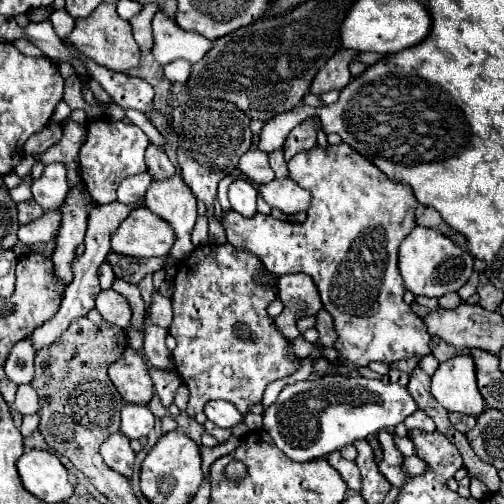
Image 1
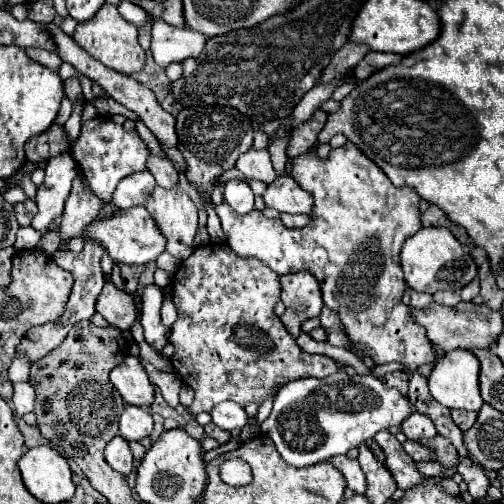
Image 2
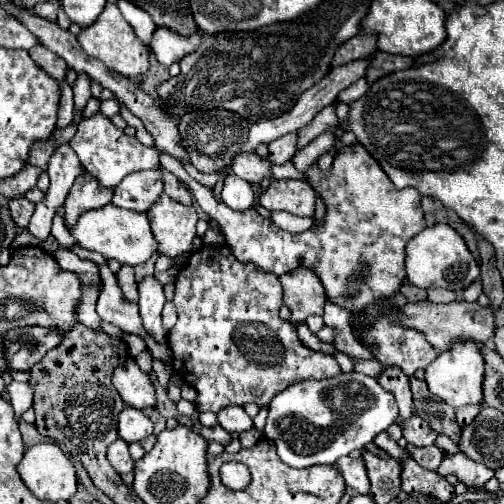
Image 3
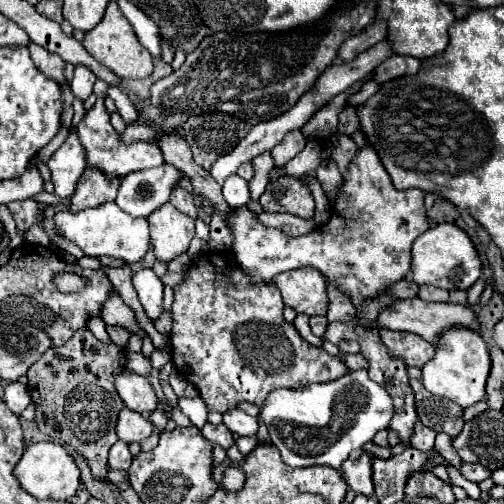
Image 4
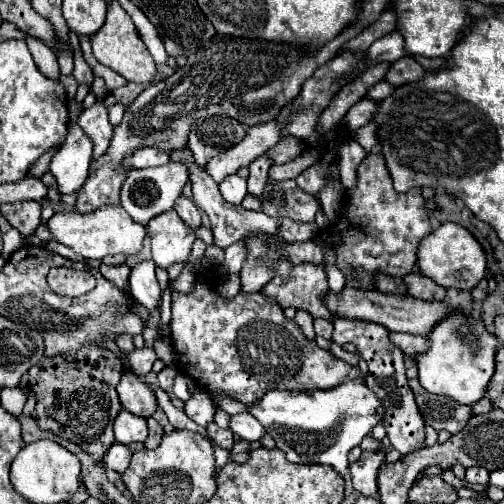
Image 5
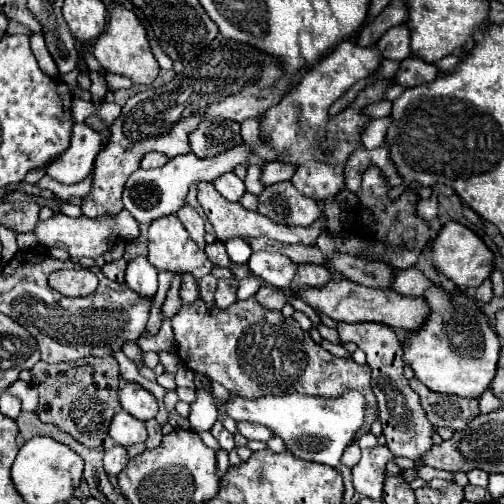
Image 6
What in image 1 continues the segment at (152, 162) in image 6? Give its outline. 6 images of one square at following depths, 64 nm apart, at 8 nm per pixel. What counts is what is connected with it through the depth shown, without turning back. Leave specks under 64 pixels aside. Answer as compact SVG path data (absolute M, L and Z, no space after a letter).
M110 118L94 120L92 124L88 124L88 134L80 148L80 172L82 172L86 190L96 204L114 202L116 188L124 178L146 172L144 150L148 144L150 140L146 138L146 134L134 124L114 122Z

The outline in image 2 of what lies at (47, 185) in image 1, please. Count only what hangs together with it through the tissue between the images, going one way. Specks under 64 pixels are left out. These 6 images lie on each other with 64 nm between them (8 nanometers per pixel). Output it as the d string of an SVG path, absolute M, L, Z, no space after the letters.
M60 154L48 160L44 172L46 172L44 182L38 186L38 192L36 192L38 214L34 216L32 226L40 228L40 232L46 234L52 222L64 210L64 202L70 194L72 180L78 174L78 166L70 154Z

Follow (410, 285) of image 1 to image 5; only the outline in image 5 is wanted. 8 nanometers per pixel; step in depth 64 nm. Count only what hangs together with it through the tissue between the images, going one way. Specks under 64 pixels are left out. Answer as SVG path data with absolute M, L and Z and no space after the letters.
M444 222L418 244L418 272L442 288L472 290L486 274L486 254L478 240L462 226Z

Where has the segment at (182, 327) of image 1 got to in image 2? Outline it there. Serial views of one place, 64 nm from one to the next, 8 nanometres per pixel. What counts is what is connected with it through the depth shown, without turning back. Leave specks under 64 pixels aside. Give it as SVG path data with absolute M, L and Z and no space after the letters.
M228 244L198 246L188 260L182 260L172 282L172 300L178 310L178 320L170 328L170 342L176 352L172 366L180 378L194 390L194 402L188 406L192 416L210 412L218 402L232 400L242 408L250 402L260 404L274 394L276 382L292 382L298 378L326 378L338 370L332 358L320 354L306 354L298 348L296 338L288 336L272 306L280 300L280 280L266 264L256 258L240 258Z

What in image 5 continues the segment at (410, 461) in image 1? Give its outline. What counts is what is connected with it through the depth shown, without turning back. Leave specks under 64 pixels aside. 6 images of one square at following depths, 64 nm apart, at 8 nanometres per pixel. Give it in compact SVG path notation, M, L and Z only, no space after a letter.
M466 468L466 482L468 484L488 484L488 476L490 472L486 468Z

